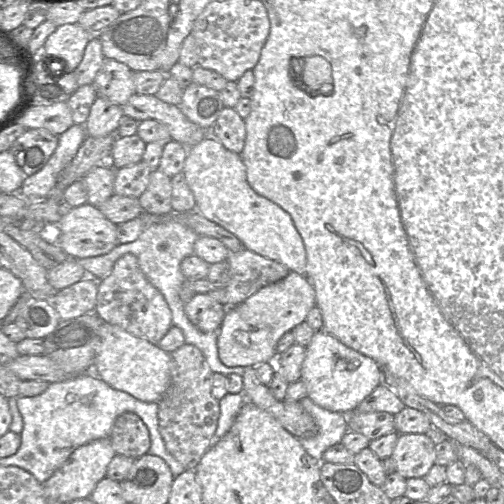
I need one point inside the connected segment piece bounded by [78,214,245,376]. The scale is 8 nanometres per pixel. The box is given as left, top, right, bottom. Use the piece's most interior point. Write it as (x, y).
(160, 249)

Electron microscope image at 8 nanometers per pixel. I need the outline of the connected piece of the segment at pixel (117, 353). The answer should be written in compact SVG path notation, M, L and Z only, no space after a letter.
M103 321L101 345L95 358L93 373L111 387L124 391L138 400L158 402L171 382L170 354L146 339Z

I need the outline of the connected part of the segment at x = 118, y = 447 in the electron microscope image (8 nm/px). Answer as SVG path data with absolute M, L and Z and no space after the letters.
M124 412L115 419L109 437L116 454L134 459L148 454L151 447L146 424L133 412Z

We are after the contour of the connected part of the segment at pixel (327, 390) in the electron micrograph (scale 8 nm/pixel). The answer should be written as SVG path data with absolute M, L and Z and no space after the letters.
M320 330L314 333L306 347L300 380L305 383L308 397L315 404L329 411L350 414L382 384L382 369L372 358Z

